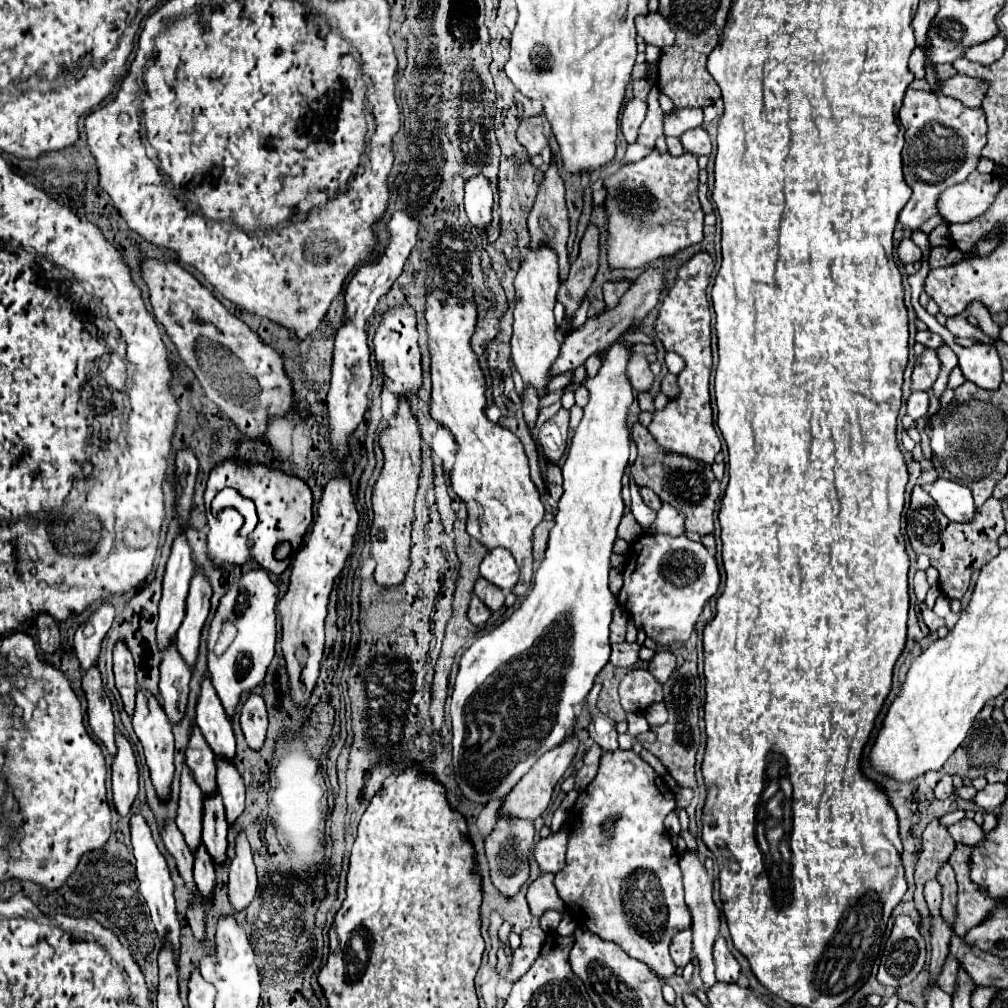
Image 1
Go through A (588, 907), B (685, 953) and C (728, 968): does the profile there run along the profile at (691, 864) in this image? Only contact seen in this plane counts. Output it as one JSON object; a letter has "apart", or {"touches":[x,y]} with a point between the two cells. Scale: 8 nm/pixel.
{"A":{"touches":[683,891]},"B":{"touches":[691,943]},"C":{"touches":[713,958]}}

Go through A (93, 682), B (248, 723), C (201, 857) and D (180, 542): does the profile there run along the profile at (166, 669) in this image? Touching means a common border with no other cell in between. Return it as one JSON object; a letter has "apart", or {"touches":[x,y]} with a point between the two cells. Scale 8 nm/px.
{"A":"apart","B":"apart","C":"apart","D":{"touches":[167,644]}}

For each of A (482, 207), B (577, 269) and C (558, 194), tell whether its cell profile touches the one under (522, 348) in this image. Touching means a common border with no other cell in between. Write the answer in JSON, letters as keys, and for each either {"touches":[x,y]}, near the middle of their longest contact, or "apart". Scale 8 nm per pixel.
{"A":"apart","B":{"touches":[558,290]},"C":{"touches":[556,254]}}

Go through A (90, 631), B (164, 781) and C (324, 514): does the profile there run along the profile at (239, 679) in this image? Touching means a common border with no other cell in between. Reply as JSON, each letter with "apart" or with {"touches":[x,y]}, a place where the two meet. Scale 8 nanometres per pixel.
{"A":"apart","B":"apart","C":{"touches":[275,608]}}

